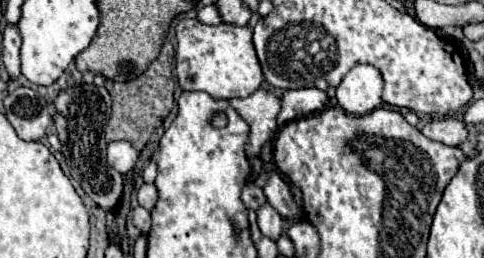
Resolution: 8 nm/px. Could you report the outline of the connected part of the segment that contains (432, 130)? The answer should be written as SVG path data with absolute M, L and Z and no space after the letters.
M433 119L425 123L423 135L433 141L457 147L467 139L467 127L459 119Z

